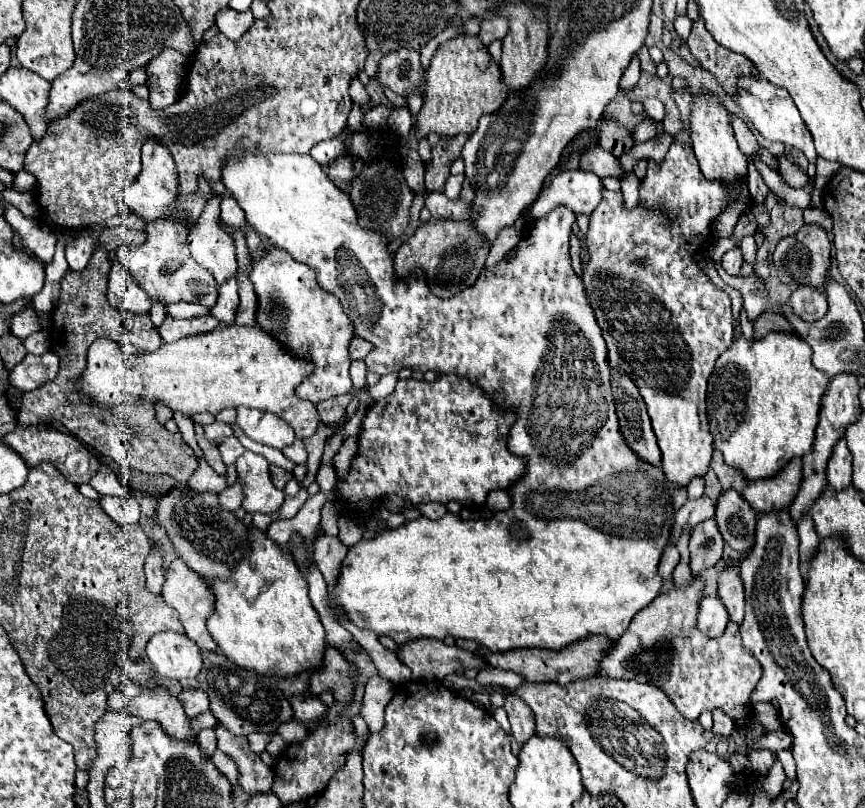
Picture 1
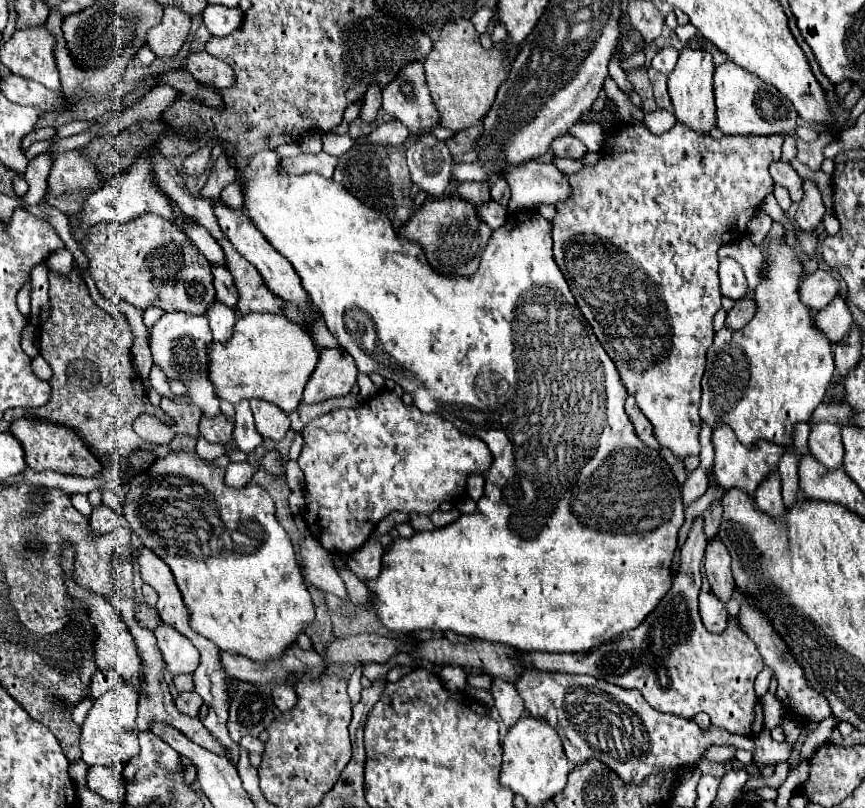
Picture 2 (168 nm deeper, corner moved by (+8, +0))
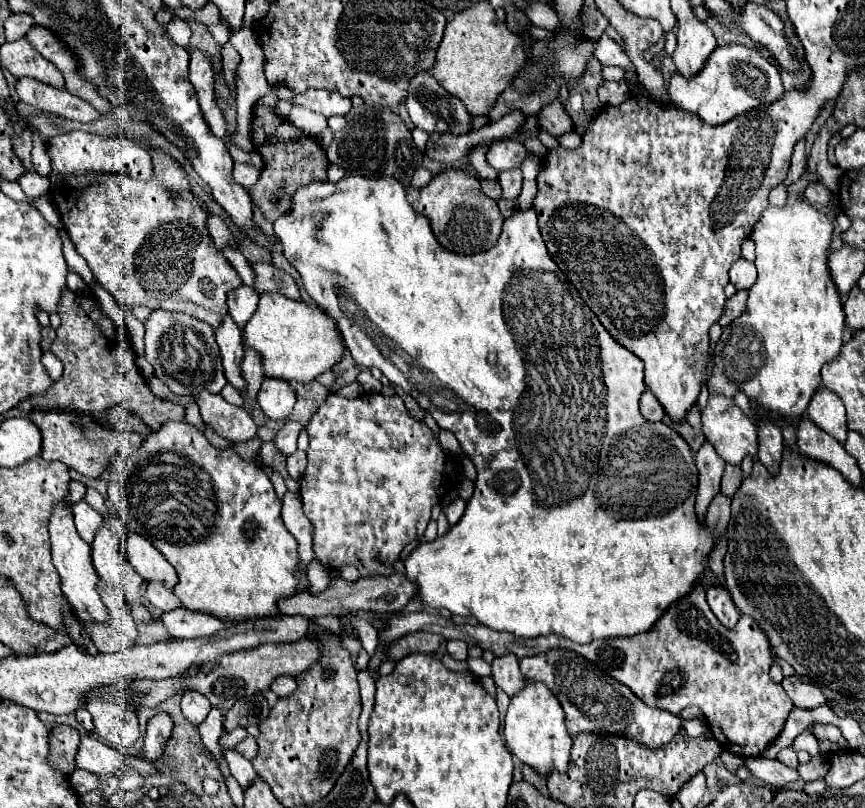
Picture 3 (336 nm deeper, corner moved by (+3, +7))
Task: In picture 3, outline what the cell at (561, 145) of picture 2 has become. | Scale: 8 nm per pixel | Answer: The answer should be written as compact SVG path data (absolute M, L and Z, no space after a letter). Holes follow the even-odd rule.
M558 98L552 104L544 106L544 110L538 116L540 116L540 126L548 134L552 134L554 138L564 136L564 134L568 134L568 132L574 130L574 124L572 124L570 116L562 110L562 104L558 102Z

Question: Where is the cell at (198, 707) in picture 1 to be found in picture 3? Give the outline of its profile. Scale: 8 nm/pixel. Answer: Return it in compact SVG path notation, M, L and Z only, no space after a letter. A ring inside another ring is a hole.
M186 690L184 692L184 696L182 696L182 712L192 724L200 726L206 720L210 708L212 708L210 700L204 694L200 694L196 690Z

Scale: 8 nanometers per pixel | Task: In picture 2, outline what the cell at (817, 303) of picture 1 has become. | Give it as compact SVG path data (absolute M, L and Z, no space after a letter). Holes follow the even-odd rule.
M815 271L807 275L799 289L801 301L811 307L811 311L821 311L825 305L829 305L831 299L839 295L839 281L831 277L829 271Z

